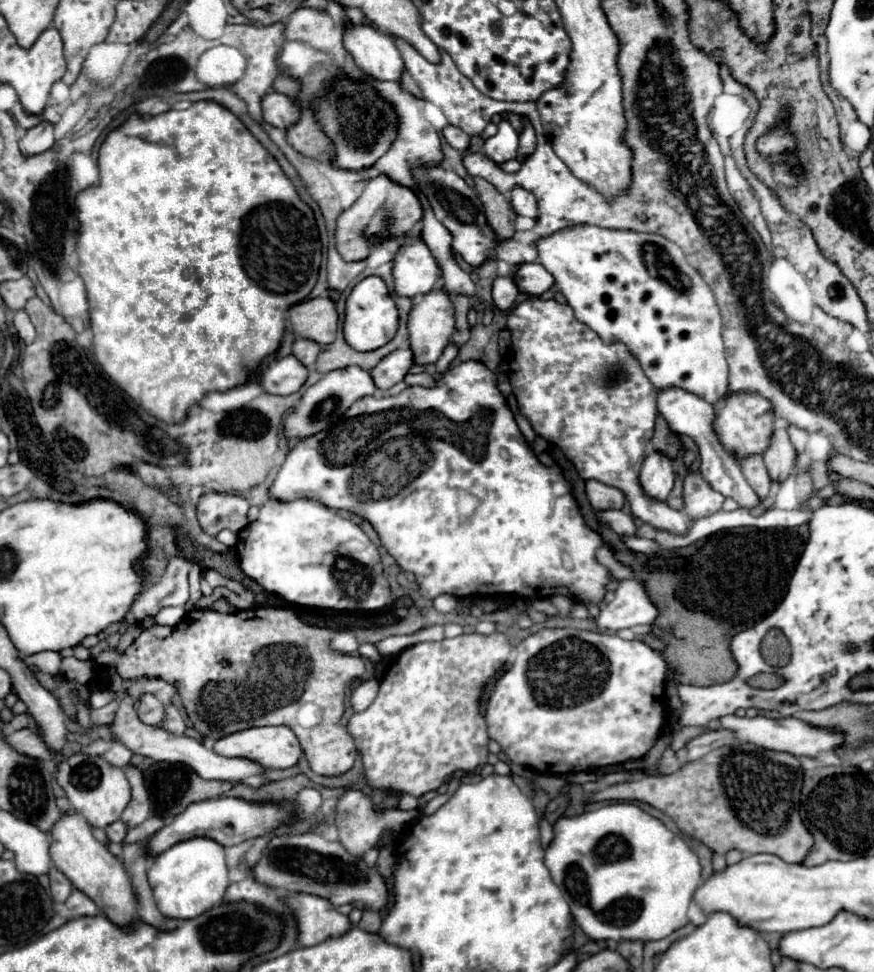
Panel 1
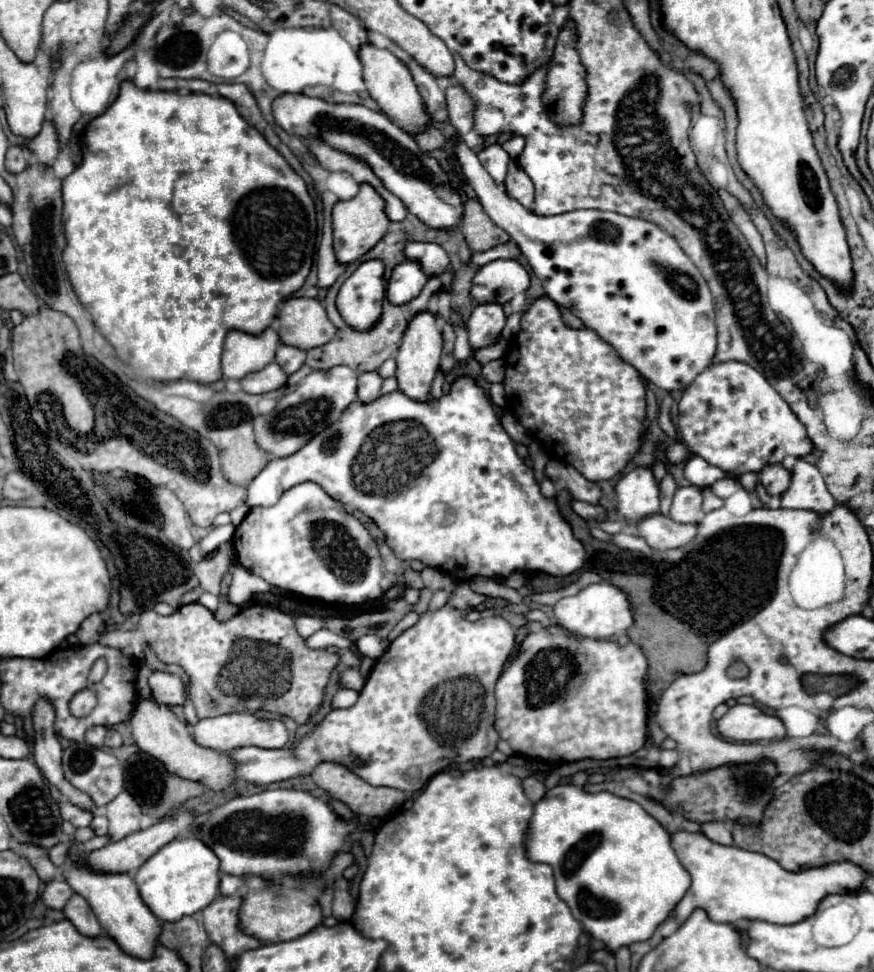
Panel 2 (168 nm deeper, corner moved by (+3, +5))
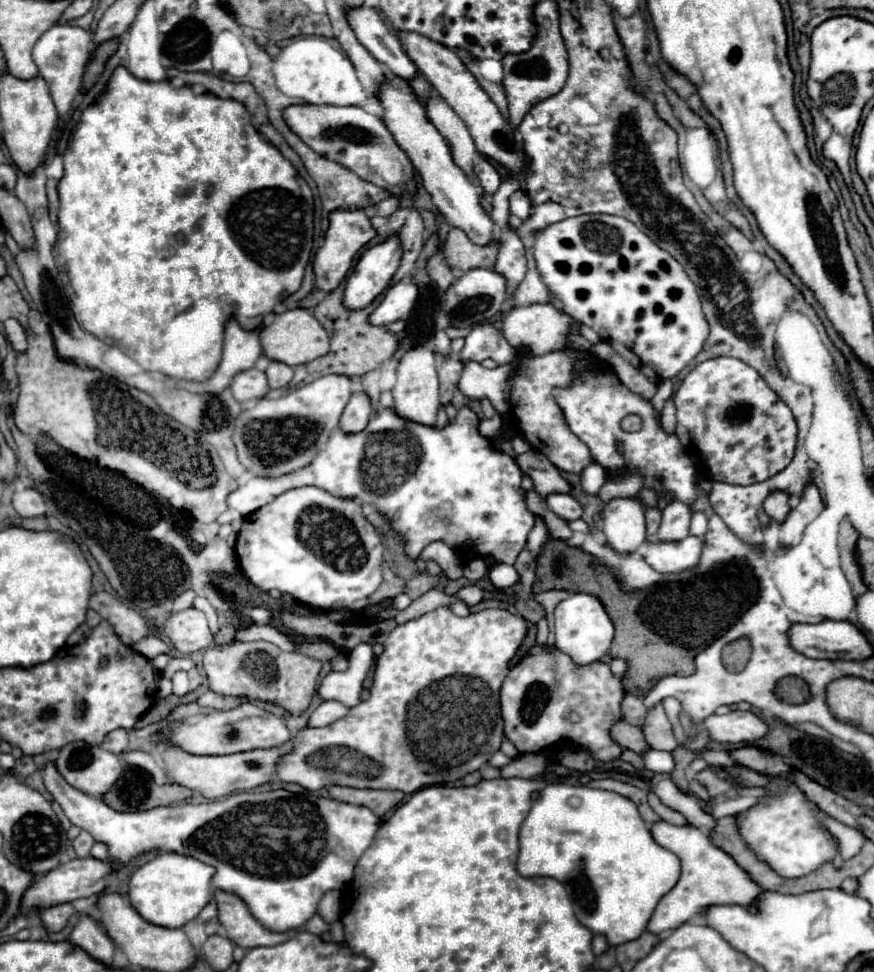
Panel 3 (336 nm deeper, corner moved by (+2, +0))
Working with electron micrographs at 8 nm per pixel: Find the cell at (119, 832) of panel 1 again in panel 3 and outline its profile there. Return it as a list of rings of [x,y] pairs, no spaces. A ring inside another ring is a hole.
[[[81,831],[75,839],[73,839],[73,849],[77,853],[77,857],[87,857],[89,855],[89,849],[93,847],[93,837],[87,833],[87,831]]]

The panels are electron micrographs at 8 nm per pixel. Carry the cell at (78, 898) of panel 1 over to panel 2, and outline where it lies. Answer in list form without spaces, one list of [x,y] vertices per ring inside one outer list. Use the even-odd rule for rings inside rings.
[[[72,894],[72,898],[66,902],[64,908],[64,916],[78,928],[80,934],[84,936],[100,936],[102,934],[102,926],[98,922],[98,918],[94,916],[94,912],[90,910],[90,904],[86,902],[86,898],[82,898],[80,894]]]

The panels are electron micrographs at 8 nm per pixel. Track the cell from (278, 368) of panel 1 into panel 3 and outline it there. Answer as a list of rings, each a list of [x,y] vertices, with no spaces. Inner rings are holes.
[[[247,369],[243,373],[237,373],[231,381],[231,393],[239,403],[247,403],[247,401],[255,401],[267,395],[269,385],[267,385],[267,377],[263,371],[259,369]]]

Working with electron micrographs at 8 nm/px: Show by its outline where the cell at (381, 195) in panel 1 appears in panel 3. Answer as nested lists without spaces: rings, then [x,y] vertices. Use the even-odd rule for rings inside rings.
[[[353,209],[353,211],[333,211],[329,215],[329,229],[325,233],[325,243],[317,249],[315,259],[313,259],[313,275],[315,275],[315,289],[317,291],[335,291],[341,281],[345,279],[353,257],[357,251],[375,237],[375,229],[369,223],[369,217],[363,209]]]

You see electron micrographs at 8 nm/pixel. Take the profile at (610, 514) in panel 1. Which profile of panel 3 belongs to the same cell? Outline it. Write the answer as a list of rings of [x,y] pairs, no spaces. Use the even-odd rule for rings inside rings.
[[[551,493],[551,495],[547,495],[545,505],[547,505],[547,509],[551,509],[555,515],[559,515],[565,521],[581,519],[581,515],[583,515],[581,505],[567,493]]]

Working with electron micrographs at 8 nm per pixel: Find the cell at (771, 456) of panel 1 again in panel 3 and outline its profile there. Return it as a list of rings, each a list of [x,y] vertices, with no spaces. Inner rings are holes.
[[[773,491],[765,503],[763,503],[763,511],[777,523],[783,523],[789,515],[789,495],[783,491]]]

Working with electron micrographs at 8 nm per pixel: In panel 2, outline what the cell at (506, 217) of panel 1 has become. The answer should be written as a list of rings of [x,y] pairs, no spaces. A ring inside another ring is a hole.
[[[478,198],[466,200],[462,234],[466,236],[466,242],[472,248],[472,252],[482,252],[510,240],[510,236],[488,218]]]

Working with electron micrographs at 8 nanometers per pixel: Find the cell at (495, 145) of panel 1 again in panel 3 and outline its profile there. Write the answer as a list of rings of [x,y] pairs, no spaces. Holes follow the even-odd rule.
[[[481,161],[481,163],[473,169],[473,173],[477,175],[477,179],[479,179],[479,183],[481,183],[481,187],[483,187],[483,191],[485,191],[487,195],[493,195],[493,193],[497,191],[501,179],[499,179],[495,167],[493,167],[489,161]]]

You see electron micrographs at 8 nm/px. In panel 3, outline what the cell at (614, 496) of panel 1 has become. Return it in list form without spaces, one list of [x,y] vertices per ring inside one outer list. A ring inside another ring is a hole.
[[[531,449],[527,453],[517,455],[517,465],[533,481],[533,489],[541,495],[547,497],[551,493],[569,493],[571,485],[559,475],[559,469],[539,451]]]

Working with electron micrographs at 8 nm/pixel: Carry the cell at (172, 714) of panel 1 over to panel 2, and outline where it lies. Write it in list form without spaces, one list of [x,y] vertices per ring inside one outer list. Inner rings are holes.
[[[154,672],[150,676],[150,688],[152,688],[152,698],[162,704],[182,704],[184,702],[184,682],[178,676],[164,674],[164,672]]]

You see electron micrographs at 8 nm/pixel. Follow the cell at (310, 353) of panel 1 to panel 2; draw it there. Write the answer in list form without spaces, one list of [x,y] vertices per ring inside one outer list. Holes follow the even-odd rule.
[[[280,344],[276,350],[276,358],[274,358],[288,374],[294,374],[296,370],[300,370],[300,366],[306,362],[306,350],[300,348],[290,348],[288,344]]]

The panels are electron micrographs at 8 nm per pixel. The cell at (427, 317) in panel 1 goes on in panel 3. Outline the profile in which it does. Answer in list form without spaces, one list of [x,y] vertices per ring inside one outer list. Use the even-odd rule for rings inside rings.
[[[415,347],[401,357],[397,367],[397,383],[393,387],[393,399],[395,399],[393,411],[399,417],[427,427],[435,425],[437,409],[439,409],[439,383],[435,371],[435,355],[429,349]]]

